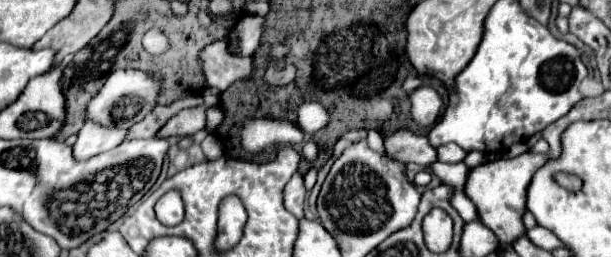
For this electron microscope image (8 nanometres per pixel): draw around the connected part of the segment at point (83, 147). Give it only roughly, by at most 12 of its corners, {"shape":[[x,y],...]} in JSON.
{"shape":[[87,121],[73,145],[85,161],[123,141],[127,129],[107,129]]}

